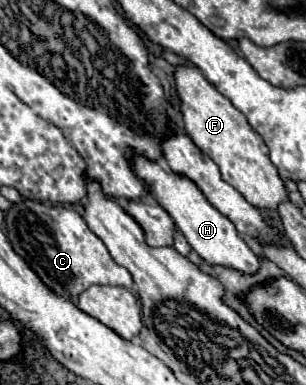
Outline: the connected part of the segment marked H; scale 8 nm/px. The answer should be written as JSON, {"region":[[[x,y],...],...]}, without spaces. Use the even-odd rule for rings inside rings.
{"region":[[[137,158],[133,162],[133,170],[137,176],[149,186],[151,194],[157,196],[157,202],[169,212],[175,226],[185,234],[191,248],[209,264],[221,264],[231,266],[241,272],[255,272],[259,268],[259,258],[253,254],[253,250],[245,244],[245,240],[239,236],[235,226],[217,210],[213,208],[207,198],[201,194],[201,190],[187,178],[177,176],[173,172],[165,172],[157,162],[149,162],[147,158]]]}

